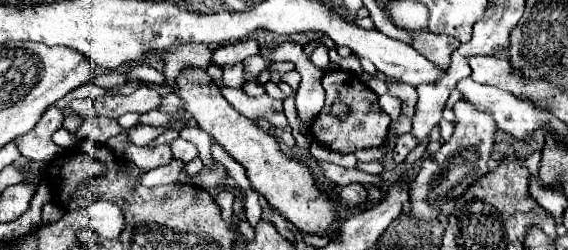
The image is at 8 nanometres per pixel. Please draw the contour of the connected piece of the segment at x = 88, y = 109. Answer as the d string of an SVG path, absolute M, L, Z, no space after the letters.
M89 98L73 100L71 107L81 116L94 117L95 115L93 101Z

